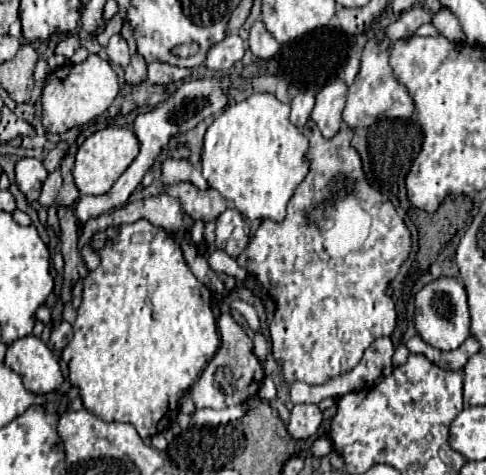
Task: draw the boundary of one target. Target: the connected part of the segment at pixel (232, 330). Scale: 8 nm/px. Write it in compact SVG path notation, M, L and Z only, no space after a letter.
M229 313L221 315L217 321L221 345L215 353L215 357L209 361L205 371L201 373L199 381L191 387L191 397L195 401L195 407L211 407L211 409L225 409L229 405L237 405L247 401L251 395L257 393L261 381L265 379L263 367L259 359L253 355L253 343L245 335L245 331L233 321Z

